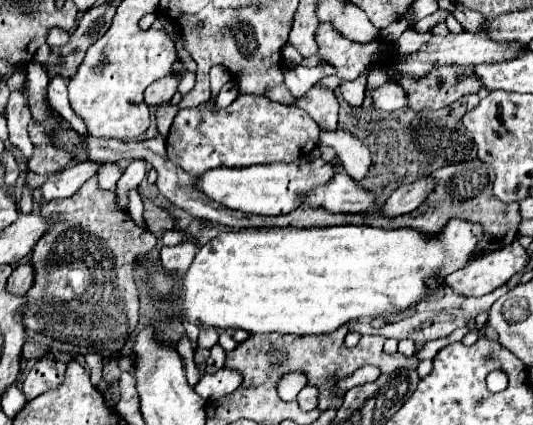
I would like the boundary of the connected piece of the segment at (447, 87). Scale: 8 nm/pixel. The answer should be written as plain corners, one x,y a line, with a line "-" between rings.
434,67
426,79
398,79
408,95
408,107
414,111
442,109
464,95
480,91
474,79
462,79
462,83
454,83
454,75
464,69
466,67

